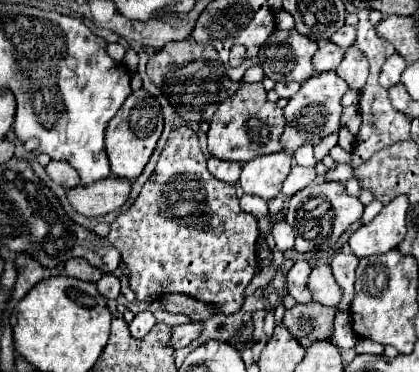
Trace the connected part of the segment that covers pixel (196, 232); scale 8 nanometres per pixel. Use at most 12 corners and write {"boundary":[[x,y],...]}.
{"boundary":[[188,125],[108,241],[138,301],[242,309],[256,217]]}

